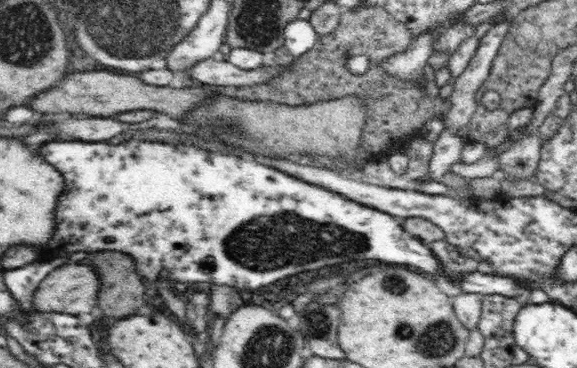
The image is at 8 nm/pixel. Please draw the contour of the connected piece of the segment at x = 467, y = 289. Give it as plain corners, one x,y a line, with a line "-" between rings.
471,272
466,274
457,285
465,293
478,293
482,297
486,295
503,295
513,298
518,289
523,289
517,281
510,277
499,276
498,274
482,274

